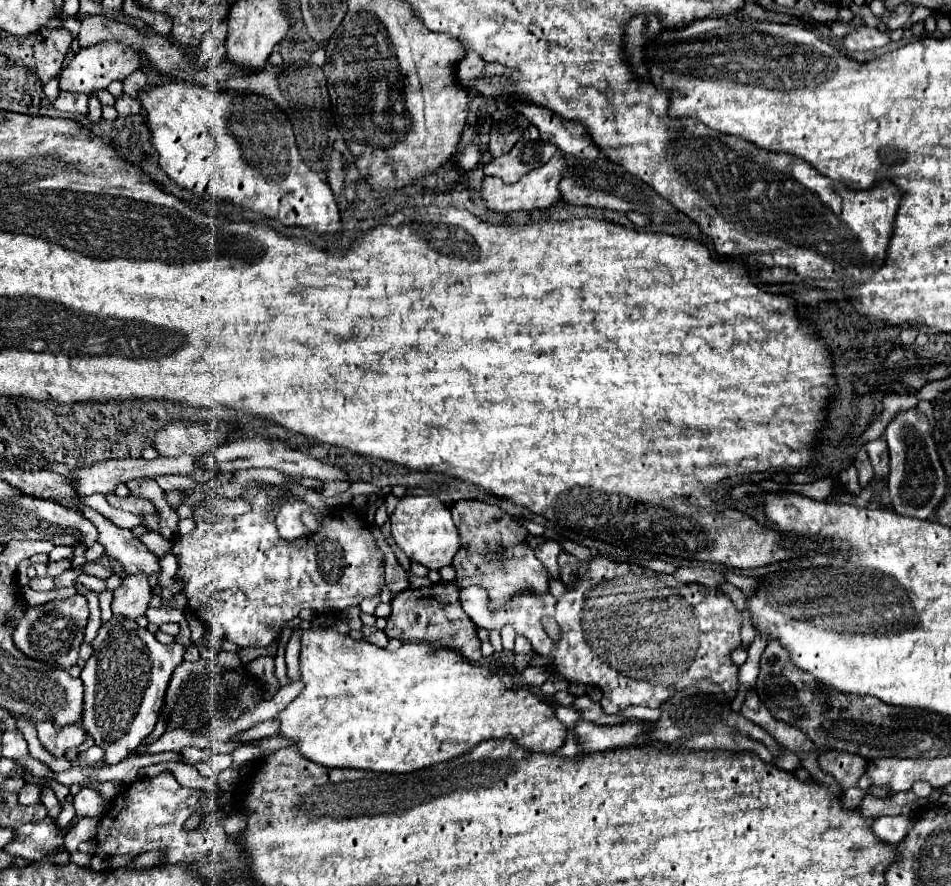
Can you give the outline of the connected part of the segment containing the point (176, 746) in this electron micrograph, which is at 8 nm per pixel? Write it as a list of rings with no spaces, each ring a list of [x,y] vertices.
[[[167,729],[159,739],[151,741],[151,743],[147,739],[143,739],[139,749],[135,749],[135,755],[153,755],[153,753],[163,753],[163,751],[181,751],[187,745],[207,747],[207,737],[201,737],[201,735],[195,735],[195,733],[187,733],[183,729],[173,729],[173,731]]]

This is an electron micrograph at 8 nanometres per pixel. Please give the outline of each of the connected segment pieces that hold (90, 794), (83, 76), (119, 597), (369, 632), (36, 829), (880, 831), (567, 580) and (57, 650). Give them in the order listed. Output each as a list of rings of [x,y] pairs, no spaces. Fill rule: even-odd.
[[[82,788],[73,797],[73,805],[75,805],[77,815],[81,817],[101,817],[107,811],[109,801],[103,799],[101,793],[92,788]]]
[[[101,41],[93,47],[79,49],[73,61],[59,75],[59,89],[91,95],[95,89],[105,89],[115,79],[123,81],[133,71],[137,71],[139,65],[141,65],[141,53],[131,49],[131,45],[121,45],[121,41]]]
[[[127,575],[123,579],[123,585],[113,591],[113,613],[137,619],[145,615],[151,601],[151,587],[147,581],[147,575]]]
[[[363,625],[361,631],[363,631],[363,639],[365,641],[369,641],[369,643],[373,643],[377,647],[385,647],[387,645],[387,635],[383,631],[379,631],[375,627],[367,627],[367,625]]]
[[[45,817],[41,821],[31,821],[17,829],[15,839],[3,849],[11,855],[19,855],[23,859],[41,861],[45,857],[53,857],[57,849],[63,845],[65,835],[53,817]]]
[[[897,815],[897,817],[879,817],[873,821],[871,831],[875,837],[885,841],[887,845],[897,845],[911,827],[909,815]]]
[[[561,551],[559,555],[559,569],[561,569],[561,581],[567,585],[567,588],[571,588],[563,597],[555,598],[549,593],[535,595],[531,591],[525,591],[525,595],[513,597],[505,607],[493,610],[489,607],[487,591],[471,585],[461,589],[463,611],[471,617],[471,621],[477,627],[483,627],[487,631],[493,629],[499,631],[507,623],[511,623],[517,635],[523,635],[531,641],[535,653],[543,657],[551,657],[551,667],[555,667],[569,683],[599,687],[603,691],[601,697],[603,713],[617,713],[627,705],[659,707],[673,693],[693,687],[703,679],[721,685],[729,701],[737,695],[737,667],[729,659],[729,653],[741,645],[739,629],[743,623],[743,615],[733,607],[733,603],[719,589],[701,587],[701,585],[681,585],[671,575],[655,573],[651,569],[643,569],[631,563],[615,563],[609,557],[591,557],[587,563],[581,563],[579,559],[575,559],[565,551]],[[543,617],[553,617],[557,621],[561,629],[559,643],[547,643],[547,631],[541,625]]]
[[[77,593],[67,599],[55,599],[37,607],[27,609],[27,617],[23,617],[13,633],[15,645],[33,659],[51,661],[51,665],[63,665],[69,669],[79,659],[79,645],[83,643],[83,631],[87,625],[89,607],[87,597]]]

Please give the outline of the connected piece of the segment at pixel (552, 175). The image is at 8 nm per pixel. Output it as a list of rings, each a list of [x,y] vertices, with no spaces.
[[[555,155],[547,165],[533,169],[531,173],[527,173],[525,177],[521,177],[517,183],[503,183],[499,177],[485,177],[483,179],[483,199],[487,203],[489,209],[493,211],[529,211],[529,209],[541,209],[541,207],[549,207],[553,203],[557,203],[561,199],[561,191],[559,191],[559,179],[563,177],[563,157]]]

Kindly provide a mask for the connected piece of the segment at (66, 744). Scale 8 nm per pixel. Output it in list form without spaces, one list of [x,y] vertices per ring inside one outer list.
[[[39,723],[37,737],[53,757],[63,757],[69,749],[79,749],[85,743],[87,733],[75,725],[57,729],[51,723]]]

